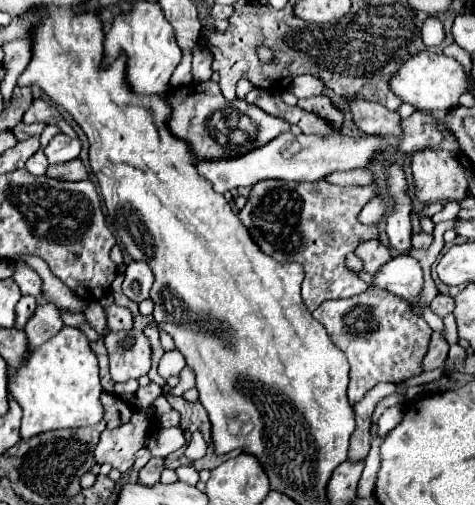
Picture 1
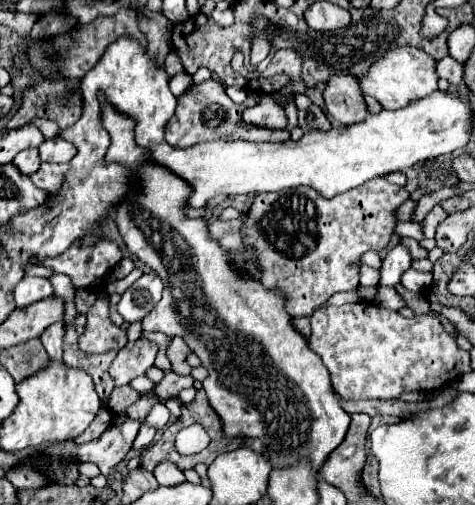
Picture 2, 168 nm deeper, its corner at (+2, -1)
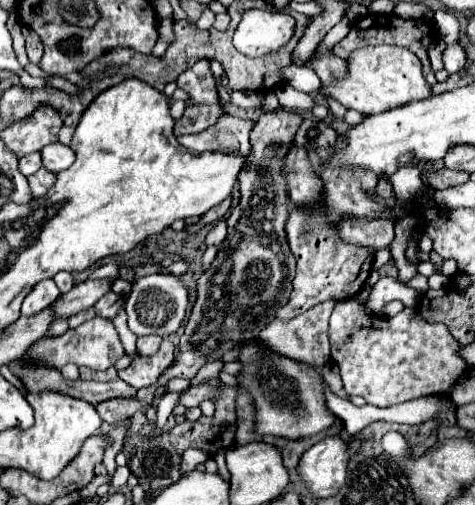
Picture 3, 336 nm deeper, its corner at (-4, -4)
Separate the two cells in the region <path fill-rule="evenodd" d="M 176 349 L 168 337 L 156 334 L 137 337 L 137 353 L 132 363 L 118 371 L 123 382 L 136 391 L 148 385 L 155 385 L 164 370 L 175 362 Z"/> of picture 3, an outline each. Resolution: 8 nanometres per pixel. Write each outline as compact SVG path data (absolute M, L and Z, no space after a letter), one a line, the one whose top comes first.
M150 334L147 336L137 337L137 355L143 357L152 357L156 354L157 349L162 341L163 337L156 334Z
M163 337L156 354L152 357L136 354L130 365L118 371L118 376L136 391L148 385L155 385L164 370L175 362L175 353L174 343L170 341L170 338Z

